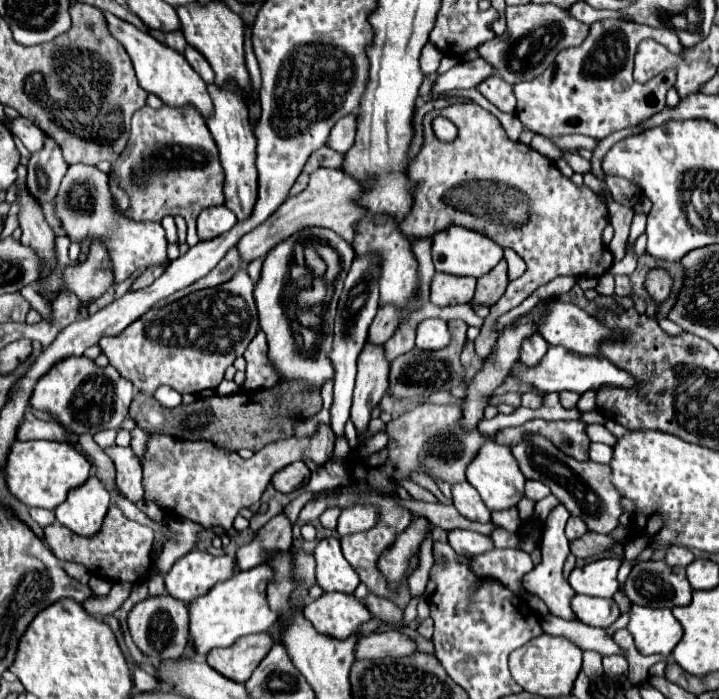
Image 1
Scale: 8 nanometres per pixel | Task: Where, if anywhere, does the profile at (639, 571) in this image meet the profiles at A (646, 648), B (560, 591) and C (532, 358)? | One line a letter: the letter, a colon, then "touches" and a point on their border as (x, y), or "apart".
A: touches (652, 607)
B: apart
C: apart

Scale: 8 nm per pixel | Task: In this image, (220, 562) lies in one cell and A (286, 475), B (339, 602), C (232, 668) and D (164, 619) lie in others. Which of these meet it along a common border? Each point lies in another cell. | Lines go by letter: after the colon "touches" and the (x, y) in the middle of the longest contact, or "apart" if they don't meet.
A: apart
B: apart
C: apart
D: touches (177, 598)

